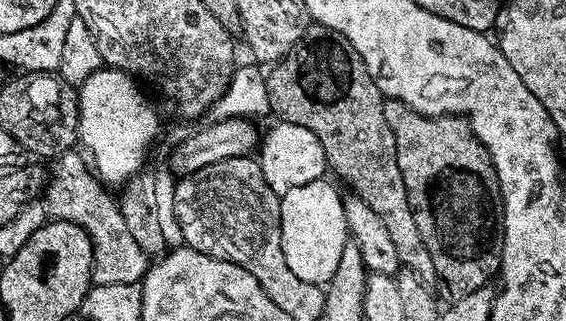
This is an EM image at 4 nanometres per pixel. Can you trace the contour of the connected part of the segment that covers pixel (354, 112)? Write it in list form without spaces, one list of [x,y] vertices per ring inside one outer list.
[[[308,26],[296,47],[266,72],[266,80],[270,114],[278,122],[301,125],[317,135],[325,151],[328,168],[332,172],[335,170],[334,178],[340,184],[348,183],[350,190],[361,197],[377,217],[381,217],[397,249],[400,264],[408,271],[416,271],[425,281],[434,280],[433,257],[429,257],[429,249],[425,249],[425,241],[421,241],[417,221],[413,221],[413,209],[409,209],[409,193],[405,193],[405,181],[401,181],[401,169],[397,169],[397,145],[393,141],[393,133],[389,133],[389,124],[385,122],[384,97],[373,77],[369,77],[369,69],[365,69],[365,61],[361,61],[357,49],[353,49],[347,38],[333,29]]]

